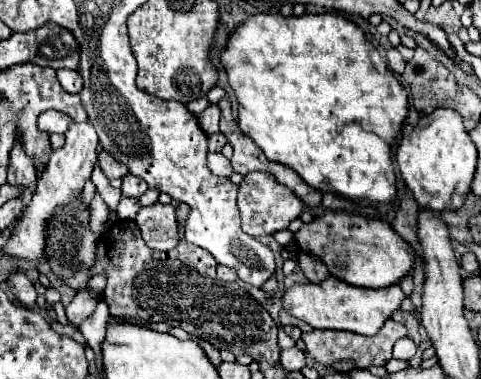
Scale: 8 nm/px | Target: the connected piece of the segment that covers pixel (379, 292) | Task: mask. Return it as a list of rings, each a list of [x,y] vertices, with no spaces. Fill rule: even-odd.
[[[327,277],[321,283],[295,283],[285,289],[281,297],[281,305],[293,317],[309,323],[313,329],[343,329],[361,335],[375,335],[383,323],[391,317],[391,313],[405,299],[399,285],[383,287],[383,289],[367,289],[343,283],[341,279]]]

